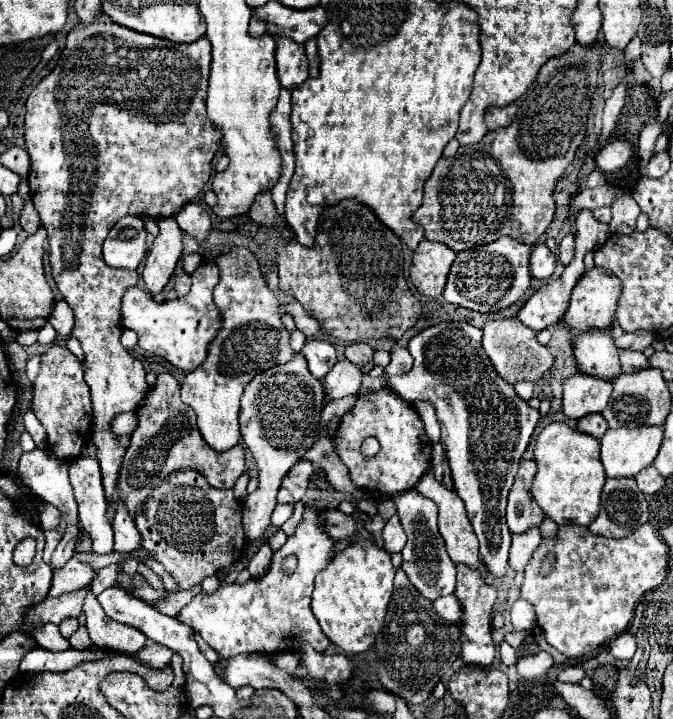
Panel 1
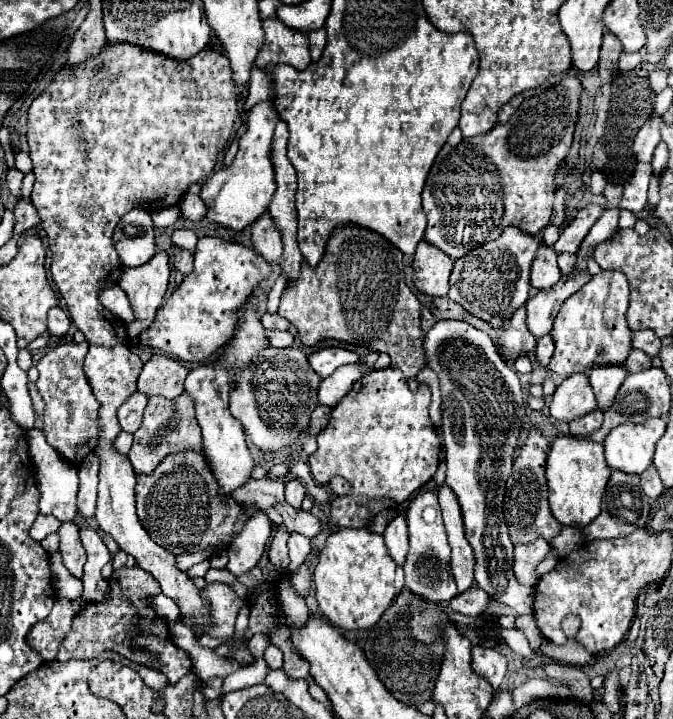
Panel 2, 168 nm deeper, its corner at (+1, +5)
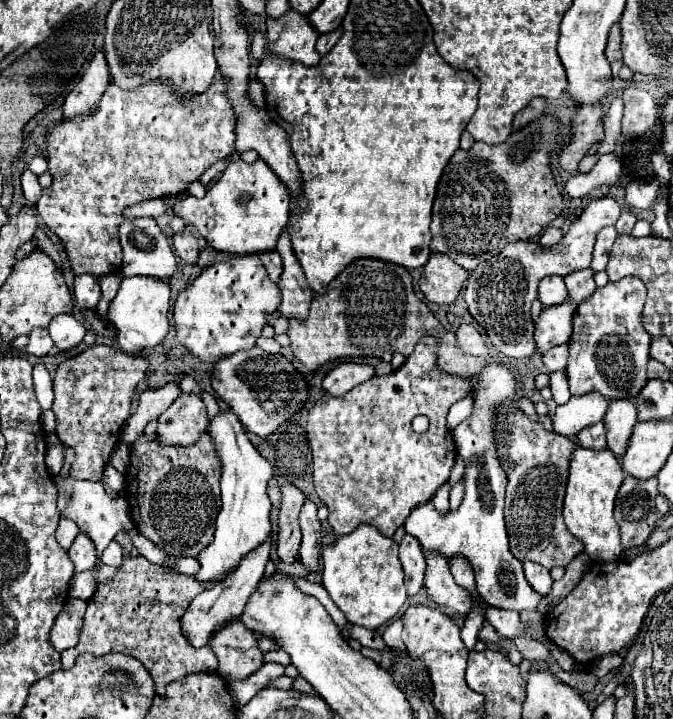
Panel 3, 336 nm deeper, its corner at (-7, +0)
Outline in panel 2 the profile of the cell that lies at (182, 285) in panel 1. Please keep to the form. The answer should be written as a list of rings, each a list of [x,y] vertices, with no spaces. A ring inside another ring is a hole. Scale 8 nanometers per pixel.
[[[175,249],[175,269],[187,277],[193,271],[193,257],[189,257],[189,253],[183,253],[181,249]]]

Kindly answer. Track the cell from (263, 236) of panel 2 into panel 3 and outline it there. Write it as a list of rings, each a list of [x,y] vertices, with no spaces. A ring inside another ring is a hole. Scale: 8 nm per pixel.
[[[273,250],[271,254],[259,254],[259,258],[261,258],[263,266],[267,268],[269,278],[277,284],[277,282],[279,282],[279,276],[281,276],[281,272],[283,272],[283,262],[281,262],[279,252],[277,252],[277,250]]]

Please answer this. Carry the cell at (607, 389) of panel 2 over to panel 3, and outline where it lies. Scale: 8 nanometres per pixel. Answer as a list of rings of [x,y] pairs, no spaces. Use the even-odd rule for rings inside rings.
[[[615,400],[609,402],[607,418],[603,420],[607,428],[607,448],[621,458],[627,450],[627,442],[633,434],[633,428],[637,424],[637,410],[631,400]]]

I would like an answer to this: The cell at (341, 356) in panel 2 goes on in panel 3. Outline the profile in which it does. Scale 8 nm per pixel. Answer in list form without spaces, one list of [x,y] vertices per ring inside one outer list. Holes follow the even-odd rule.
[[[345,362],[335,366],[323,380],[323,390],[329,392],[331,396],[343,396],[355,386],[367,382],[369,378],[375,376],[375,368],[369,364],[353,364]]]

